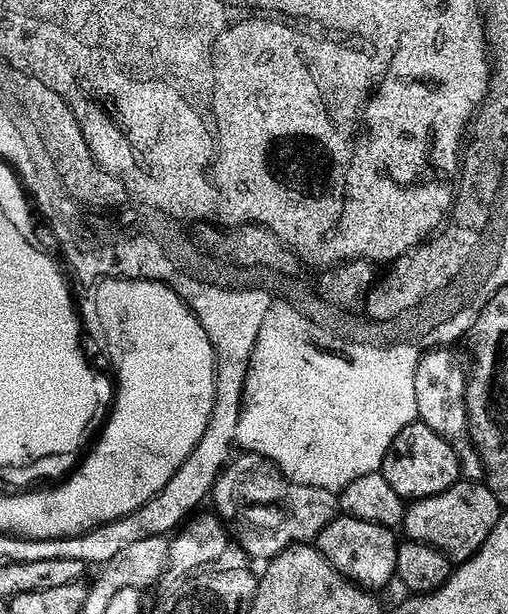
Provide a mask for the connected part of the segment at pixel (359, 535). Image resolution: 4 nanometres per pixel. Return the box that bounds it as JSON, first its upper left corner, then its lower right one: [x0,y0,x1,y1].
[317,516,400,592]

